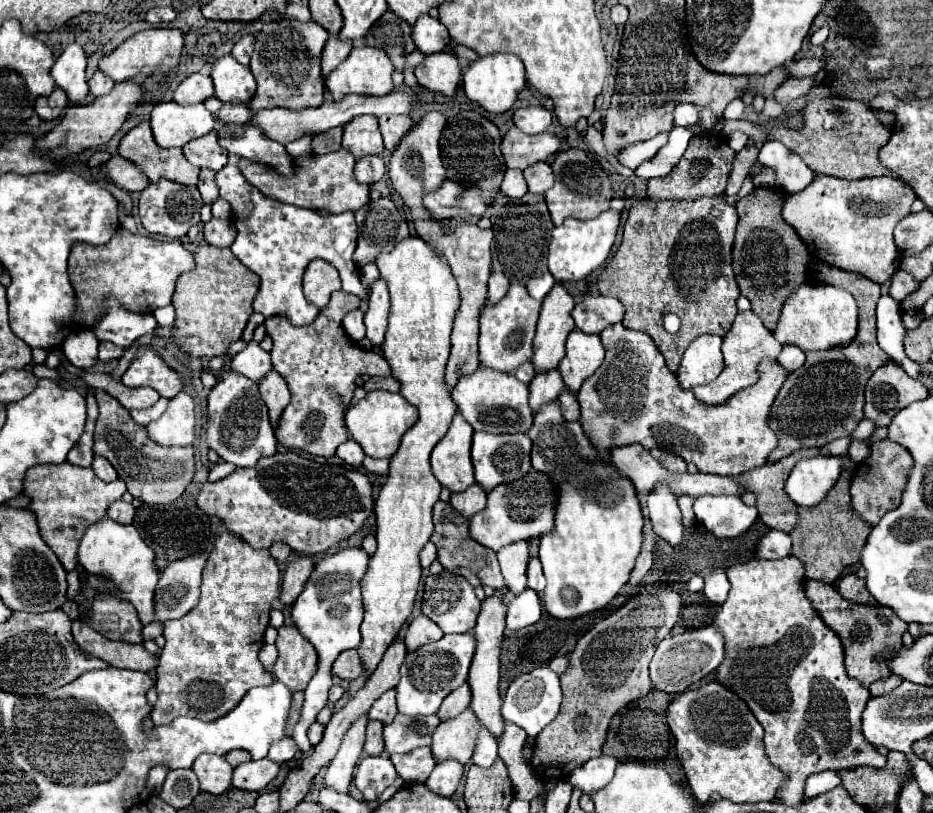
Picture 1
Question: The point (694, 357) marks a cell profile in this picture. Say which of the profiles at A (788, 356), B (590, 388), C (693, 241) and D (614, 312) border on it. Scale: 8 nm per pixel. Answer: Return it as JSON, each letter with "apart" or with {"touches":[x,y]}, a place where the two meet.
{"A":{"touches":[720,372]},"B":{"touches":[679,383]},"C":{"touches":[693,340]},"D":"apart"}

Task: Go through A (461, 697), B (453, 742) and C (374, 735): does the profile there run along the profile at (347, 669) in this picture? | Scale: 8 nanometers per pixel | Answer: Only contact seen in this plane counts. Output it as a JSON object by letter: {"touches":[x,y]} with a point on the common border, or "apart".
{"A":"apart","B":"apart","C":"apart"}

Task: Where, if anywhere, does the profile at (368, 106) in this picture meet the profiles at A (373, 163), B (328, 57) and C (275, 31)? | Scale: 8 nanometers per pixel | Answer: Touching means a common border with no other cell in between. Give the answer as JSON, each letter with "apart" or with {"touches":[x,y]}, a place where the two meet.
{"A":"apart","B":"apart","C":{"touches":[288,108]}}

